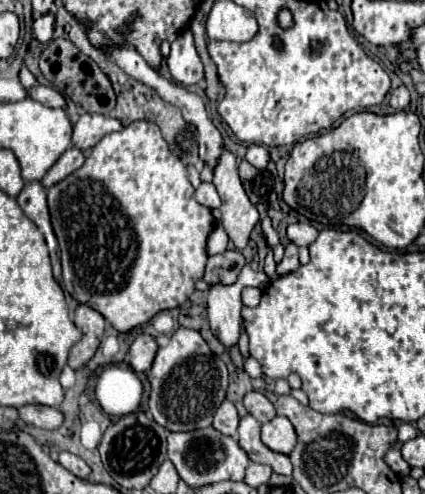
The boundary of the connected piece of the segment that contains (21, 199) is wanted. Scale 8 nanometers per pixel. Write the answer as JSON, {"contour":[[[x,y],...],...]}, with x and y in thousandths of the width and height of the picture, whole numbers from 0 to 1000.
{"contour":[[[89,366],[66,370],[52,391],[38,399],[47,423],[56,427],[61,439],[71,439],[89,464],[104,472],[104,484],[113,492],[118,504],[118,524],[122,524],[122,545],[127,545],[127,561],[132,569],[146,565],[146,549],[141,549],[141,508],[136,508],[136,488],[132,476],[122,468],[118,455],[118,435],[113,435],[113,415],[108,415],[108,379]]]}

